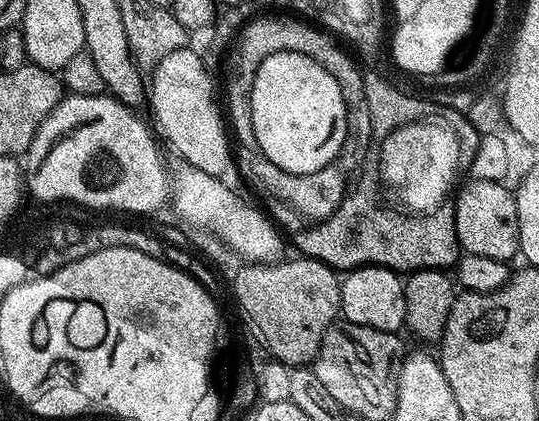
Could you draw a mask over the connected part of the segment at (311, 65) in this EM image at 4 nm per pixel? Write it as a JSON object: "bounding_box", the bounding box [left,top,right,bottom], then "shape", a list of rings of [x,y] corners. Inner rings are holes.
{"bounding_box":[251,51,347,175],"shape":[[[279,51],[263,59],[253,80],[251,119],[255,127],[256,148],[275,166],[295,175],[308,175],[327,167],[339,155],[347,133],[345,111],[339,83],[335,83],[335,79],[331,79],[331,75],[322,65],[315,63],[315,59],[295,51]]]}

